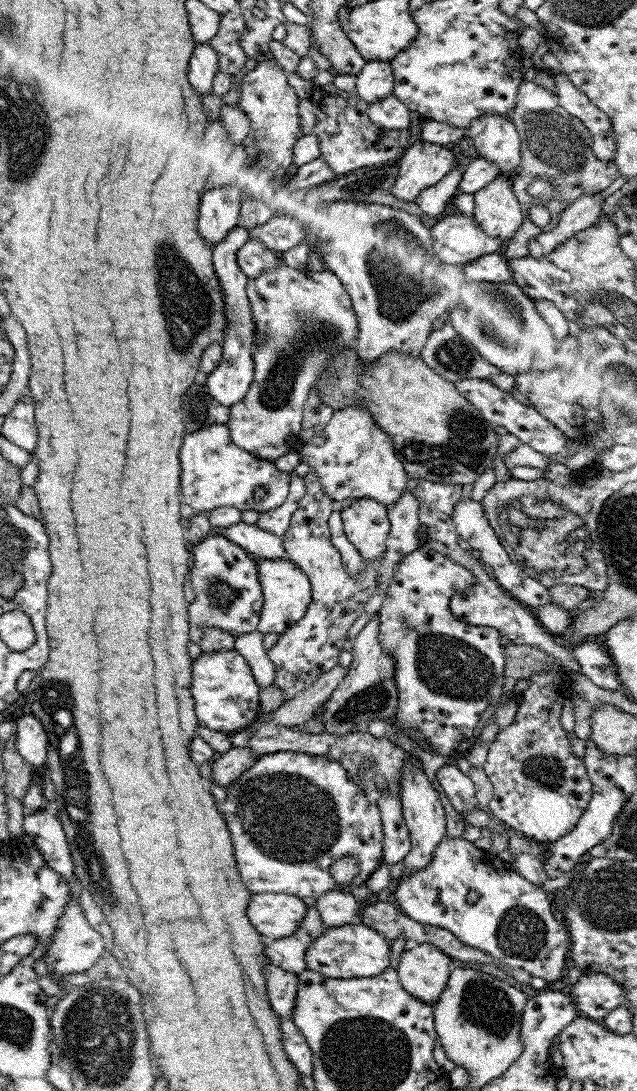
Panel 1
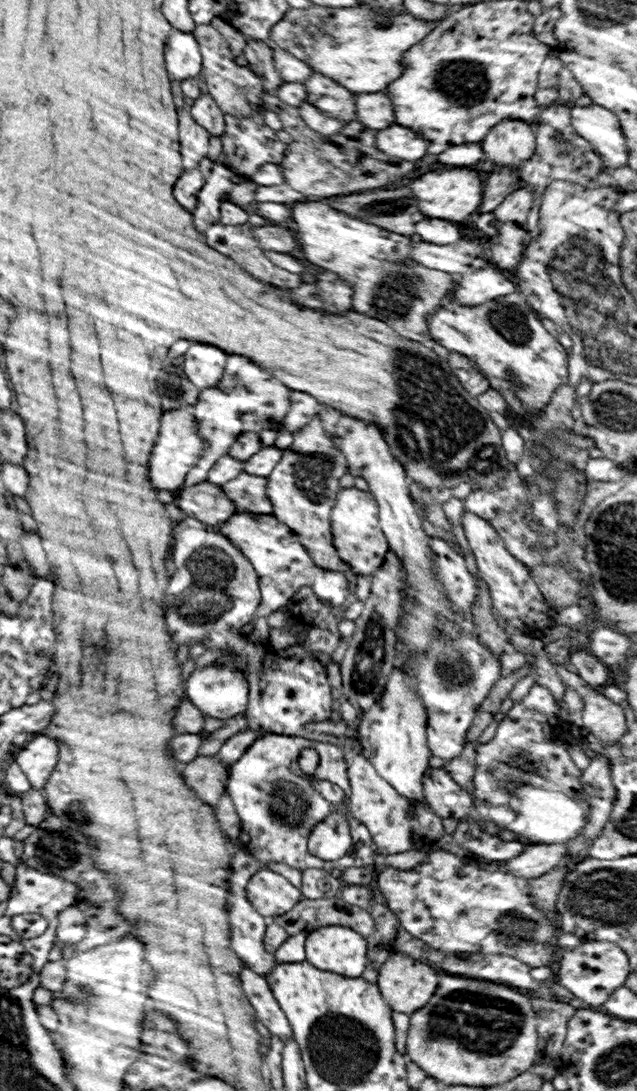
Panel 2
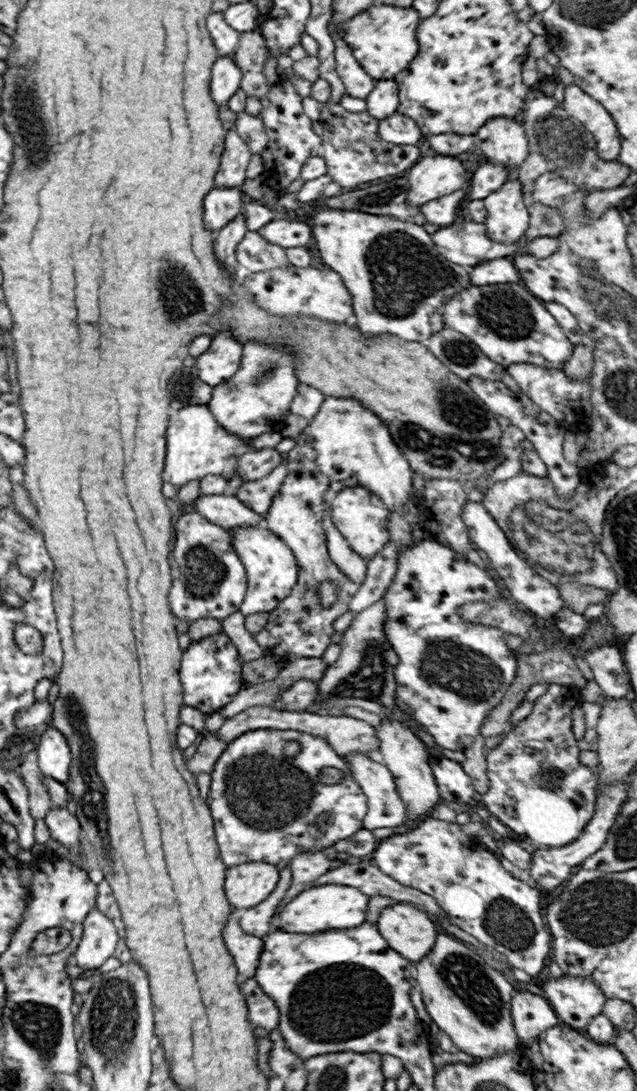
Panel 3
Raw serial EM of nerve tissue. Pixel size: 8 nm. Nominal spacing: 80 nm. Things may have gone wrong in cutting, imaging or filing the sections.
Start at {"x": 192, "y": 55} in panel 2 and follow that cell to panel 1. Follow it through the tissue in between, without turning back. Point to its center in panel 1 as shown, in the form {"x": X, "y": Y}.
{"x": 202, "y": 67}

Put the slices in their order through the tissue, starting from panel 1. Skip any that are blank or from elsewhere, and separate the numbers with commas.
1, 3, 2

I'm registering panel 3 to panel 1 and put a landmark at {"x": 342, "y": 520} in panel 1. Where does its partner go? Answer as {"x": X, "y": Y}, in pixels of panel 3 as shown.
{"x": 333, "y": 503}

